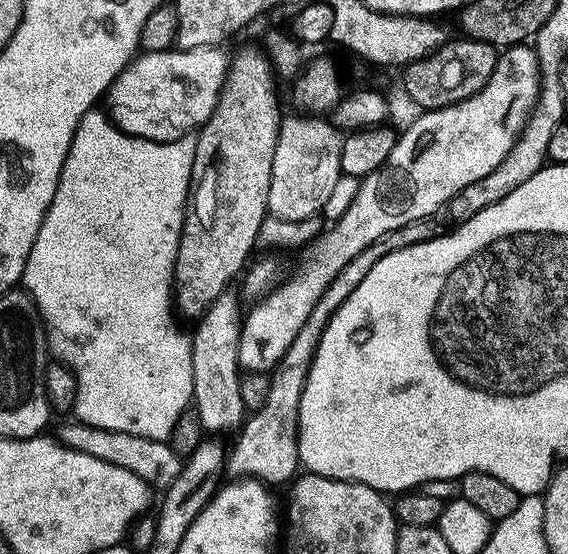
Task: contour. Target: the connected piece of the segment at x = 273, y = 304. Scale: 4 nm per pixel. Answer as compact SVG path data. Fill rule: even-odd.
M529 45L511 46L499 57L498 67L492 80L479 94L472 96L466 102L443 110L419 113L419 118L406 131L401 131L396 148L392 148L392 156L388 156L386 163L367 178L361 179L356 200L352 200L352 208L348 208L348 212L344 212L342 219L333 223L313 243L314 258L308 259L287 282L285 279L281 285L271 290L255 305L258 307L251 314L249 311L242 328L239 367L243 371L251 370L254 374L269 375L276 371L288 356L292 344L308 324L308 320L316 312L317 306L323 302L330 286L357 257L390 233L404 229L406 226L421 224L420 222L432 217L437 210L445 211L452 199L460 192L464 192L464 188L492 176L492 172L496 172L496 168L504 164L504 160L518 142L518 137L524 132L541 94L542 66L538 62L537 49Z

